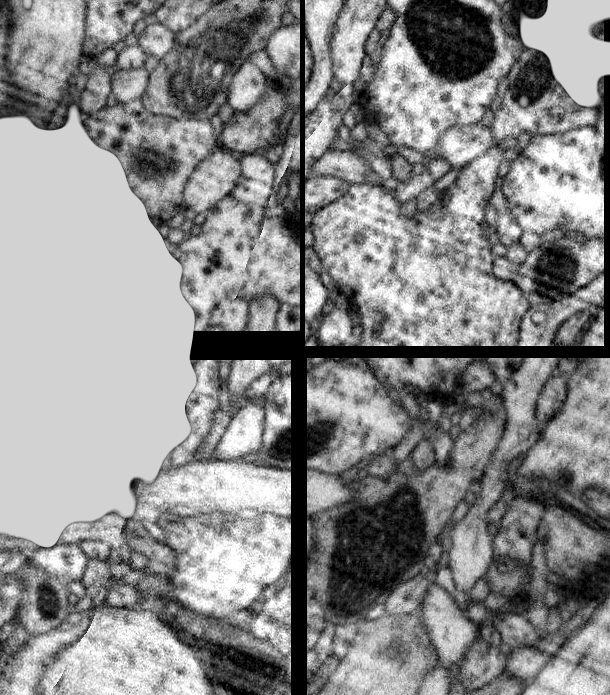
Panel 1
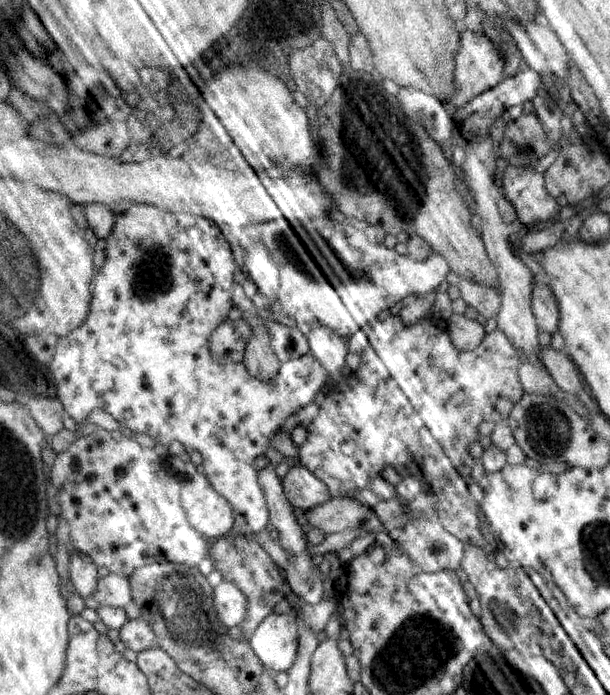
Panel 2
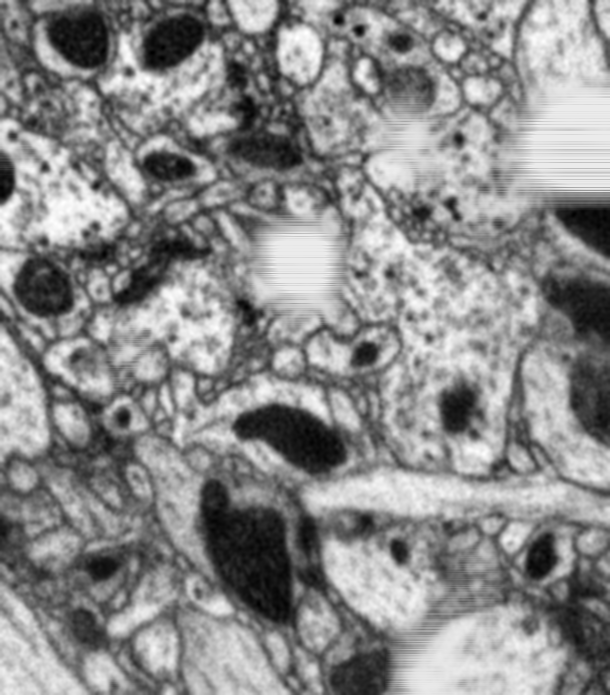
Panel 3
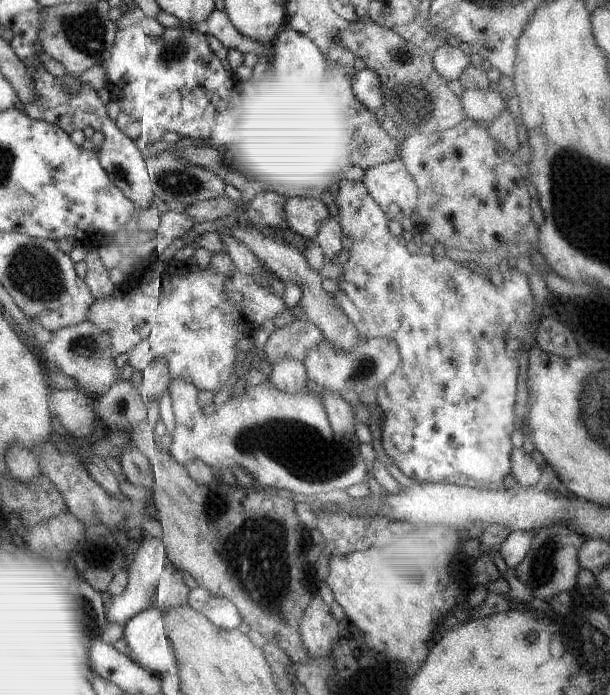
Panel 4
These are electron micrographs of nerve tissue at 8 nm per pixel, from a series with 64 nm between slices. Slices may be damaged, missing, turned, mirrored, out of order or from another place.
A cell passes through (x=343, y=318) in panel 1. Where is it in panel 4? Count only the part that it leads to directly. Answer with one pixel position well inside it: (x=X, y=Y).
(x=290, y=376)

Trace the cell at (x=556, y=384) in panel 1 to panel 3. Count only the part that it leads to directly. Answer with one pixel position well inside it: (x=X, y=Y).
(x=70, y=418)

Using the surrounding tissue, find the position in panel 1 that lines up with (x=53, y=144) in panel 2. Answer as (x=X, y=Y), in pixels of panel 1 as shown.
(x=13, y=552)

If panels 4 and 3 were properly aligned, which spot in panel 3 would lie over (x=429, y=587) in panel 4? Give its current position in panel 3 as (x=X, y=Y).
(x=428, y=574)

